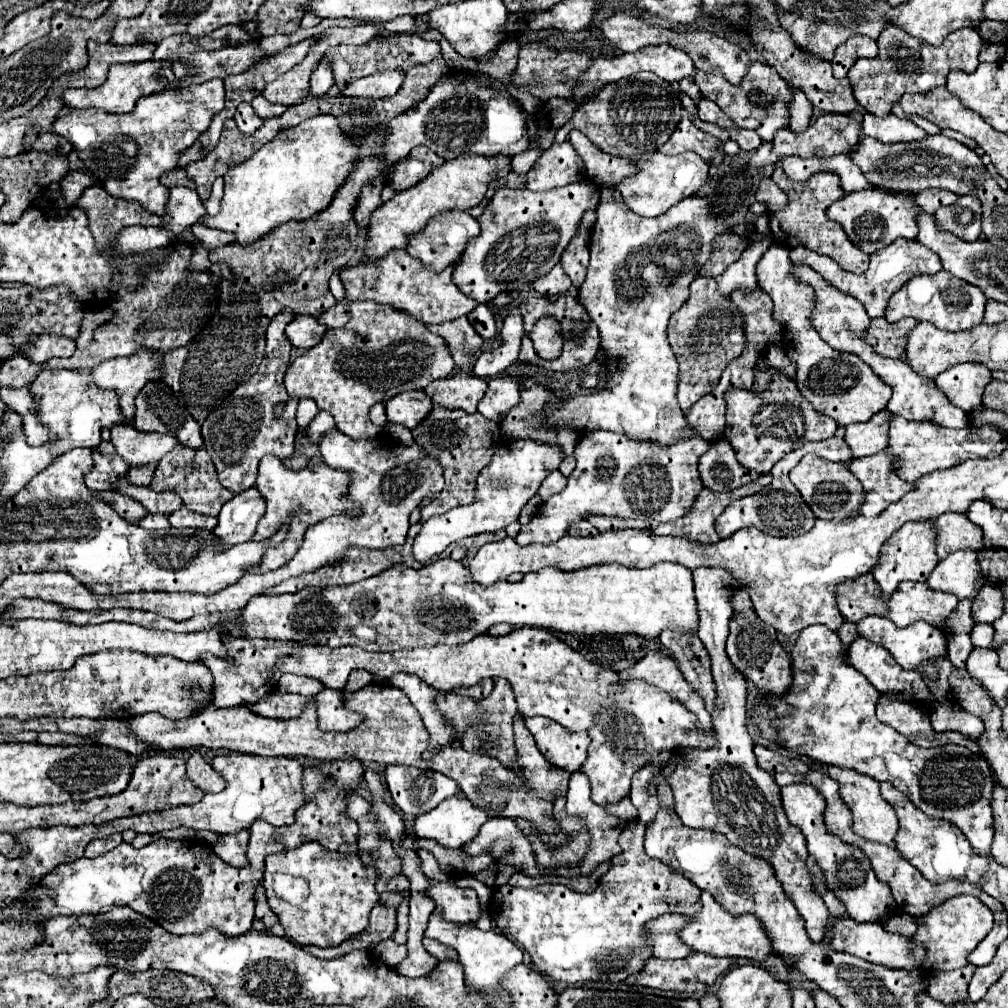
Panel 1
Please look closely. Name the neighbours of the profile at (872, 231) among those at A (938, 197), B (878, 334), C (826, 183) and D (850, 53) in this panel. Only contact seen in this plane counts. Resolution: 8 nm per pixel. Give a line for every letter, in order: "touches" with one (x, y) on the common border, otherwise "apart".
A: touches (915, 202)
B: apart
C: touches (843, 228)
D: apart

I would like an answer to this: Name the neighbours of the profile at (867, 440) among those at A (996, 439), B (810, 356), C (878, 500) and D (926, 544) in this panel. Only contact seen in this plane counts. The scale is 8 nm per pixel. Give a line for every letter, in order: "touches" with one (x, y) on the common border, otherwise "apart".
A: touches (887, 432)
B: touches (867, 420)
C: touches (868, 455)
D: apart

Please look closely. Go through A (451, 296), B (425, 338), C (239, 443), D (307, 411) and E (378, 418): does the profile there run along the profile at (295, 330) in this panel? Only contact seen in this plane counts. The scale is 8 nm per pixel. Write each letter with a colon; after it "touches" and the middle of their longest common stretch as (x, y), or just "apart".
A: touches (322, 323)
B: touches (319, 342)
C: touches (285, 332)
D: apart
E: apart

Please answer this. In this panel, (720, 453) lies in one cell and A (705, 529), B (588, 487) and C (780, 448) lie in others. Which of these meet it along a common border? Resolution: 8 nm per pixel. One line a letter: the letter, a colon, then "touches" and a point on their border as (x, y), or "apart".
A: touches (730, 489)
B: touches (697, 465)
C: touches (737, 459)

